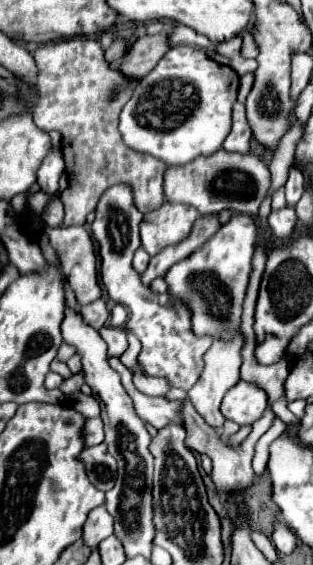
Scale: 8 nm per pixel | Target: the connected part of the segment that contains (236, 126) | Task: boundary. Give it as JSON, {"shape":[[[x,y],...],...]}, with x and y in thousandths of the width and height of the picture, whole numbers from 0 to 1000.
{"shape":[[[757,181],[744,188],[744,227],[712,251],[712,262],[725,269],[789,273],[796,269],[796,251],[802,251],[802,227],[796,227],[796,216],[783,209],[783,188],[770,181]]]}

